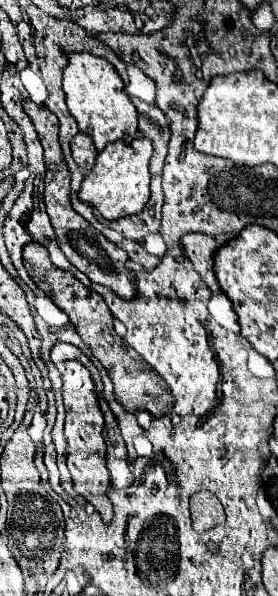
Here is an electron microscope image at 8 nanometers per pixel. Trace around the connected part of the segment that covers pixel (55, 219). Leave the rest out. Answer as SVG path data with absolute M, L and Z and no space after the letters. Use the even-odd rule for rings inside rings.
M24 100L22 102L26 114L30 116L38 138L44 146L44 160L46 160L46 178L44 178L44 204L46 204L46 212L50 216L50 222L54 226L56 238L58 238L58 246L60 250L66 254L68 262L72 266L76 266L80 272L84 272L92 282L102 284L106 288L110 288L116 296L130 300L134 296L134 284L128 278L128 270L124 266L124 262L128 260L126 252L122 252L122 248L118 248L116 244L112 244L110 240L106 240L98 230L94 230L80 214L76 214L70 208L70 172L66 168L60 144L58 144L58 120L56 114L52 114L46 106L34 104L32 100Z

